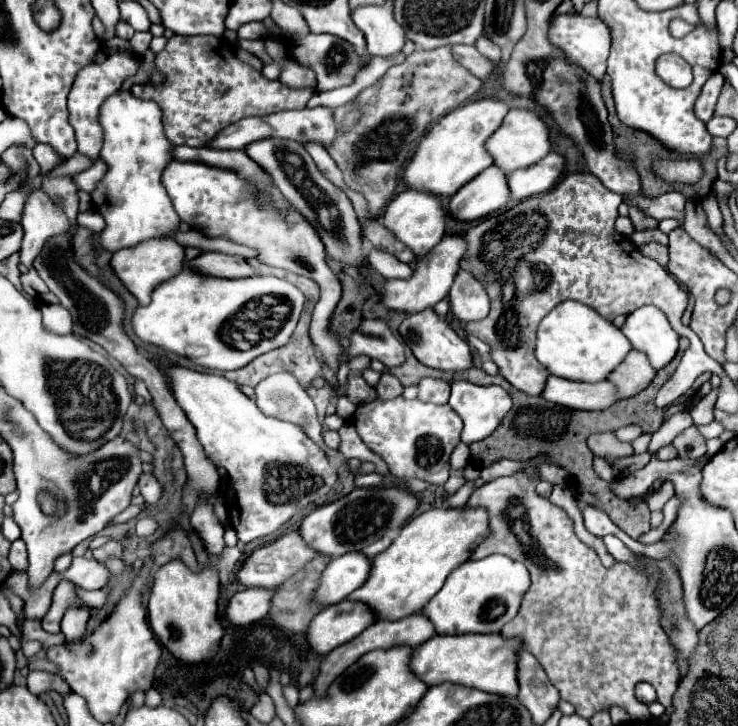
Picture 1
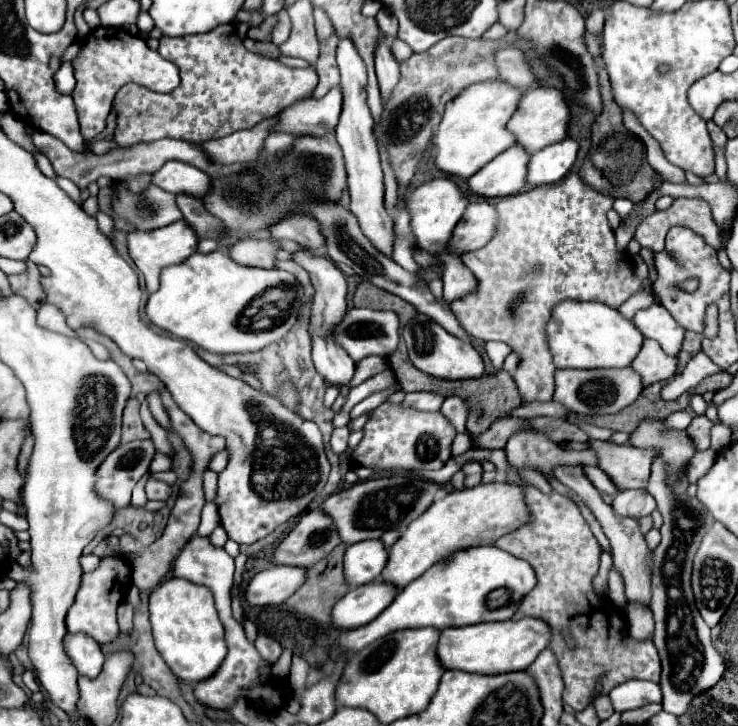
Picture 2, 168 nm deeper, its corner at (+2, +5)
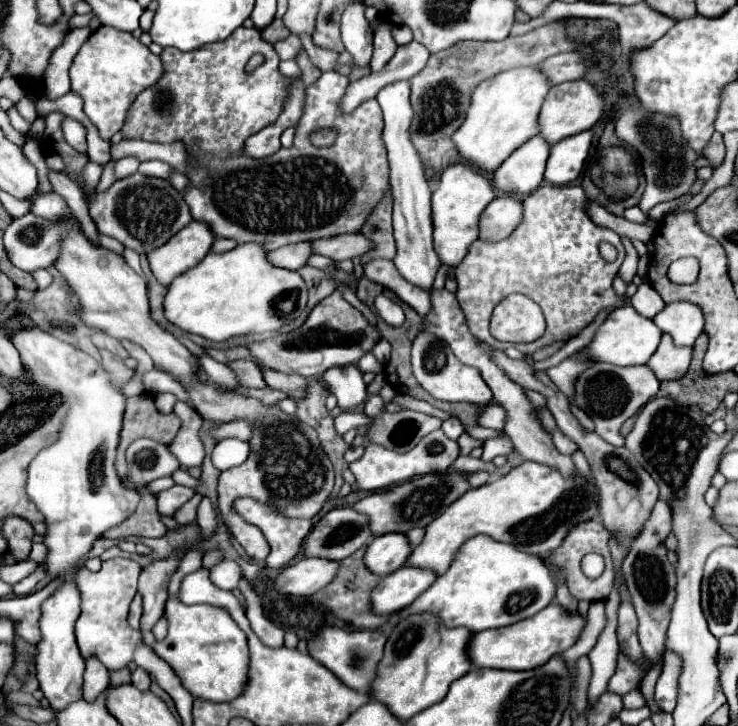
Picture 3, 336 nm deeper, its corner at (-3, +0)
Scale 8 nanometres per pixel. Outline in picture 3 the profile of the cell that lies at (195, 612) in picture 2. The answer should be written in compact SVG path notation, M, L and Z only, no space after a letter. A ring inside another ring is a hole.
M198 549L189 550L183 558L179 569L169 579L169 601L165 607L169 633L163 641L153 645L153 651L173 667L183 687L191 695L213 703L233 701L245 691L249 681L247 637L241 629L237 629L237 625L233 625L233 619L225 613L225 609L209 607L207 604L183 605L175 599L183 577L202 566L202 553Z

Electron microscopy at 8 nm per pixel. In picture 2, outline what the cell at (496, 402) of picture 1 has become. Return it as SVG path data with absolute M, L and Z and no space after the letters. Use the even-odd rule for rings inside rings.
M448 396L440 408L444 416L452 422L456 432L466 432L466 420L470 416L470 404L460 396Z

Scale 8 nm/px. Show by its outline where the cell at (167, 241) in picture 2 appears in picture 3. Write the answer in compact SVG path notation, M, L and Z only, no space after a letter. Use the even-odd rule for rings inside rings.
M191 221L169 243L147 255L157 281L169 285L177 275L193 269L211 251L213 241L215 235L207 223Z

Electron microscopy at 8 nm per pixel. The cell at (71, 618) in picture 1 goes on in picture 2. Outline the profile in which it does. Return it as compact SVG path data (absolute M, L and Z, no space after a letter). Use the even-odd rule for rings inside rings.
M68 632L64 636L64 652L76 666L78 674L84 674L88 678L96 678L100 674L104 664L104 654L100 644L96 644L92 636L82 632L78 634Z

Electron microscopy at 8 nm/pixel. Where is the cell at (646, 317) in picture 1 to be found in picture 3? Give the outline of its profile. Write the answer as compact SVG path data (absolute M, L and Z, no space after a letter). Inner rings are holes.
M687 301L667 303L653 321L659 329L663 329L663 333L669 333L677 345L693 345L705 325L701 307Z

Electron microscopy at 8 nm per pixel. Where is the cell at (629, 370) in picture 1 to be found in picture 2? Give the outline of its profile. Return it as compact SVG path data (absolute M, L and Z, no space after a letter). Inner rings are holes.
M644 340L642 350L632 360L630 368L640 374L642 384L650 386L658 380L668 380L676 372L676 358L662 352L654 340Z

